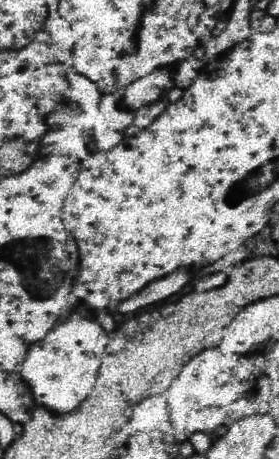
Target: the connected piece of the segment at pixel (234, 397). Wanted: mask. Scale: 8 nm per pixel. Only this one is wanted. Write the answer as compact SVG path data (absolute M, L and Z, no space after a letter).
M207 348L193 356L177 380L165 392L167 404L171 408L173 418L197 418L197 432L211 432L219 426L229 426L243 416L251 416L263 412L259 406L259 380L261 368L253 364L253 360L241 360L237 356L225 356L219 348Z

